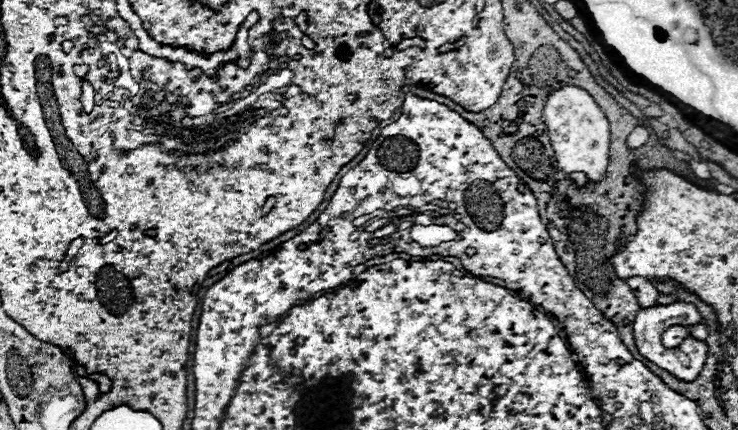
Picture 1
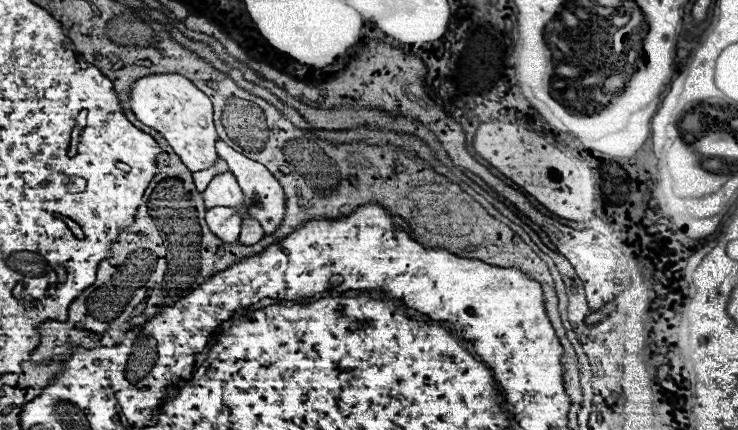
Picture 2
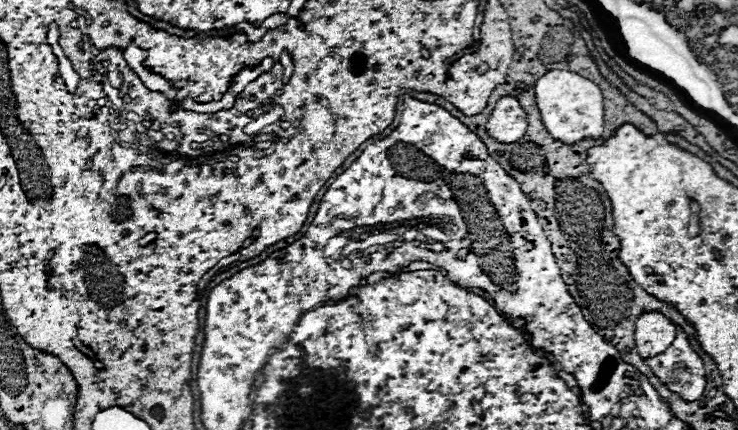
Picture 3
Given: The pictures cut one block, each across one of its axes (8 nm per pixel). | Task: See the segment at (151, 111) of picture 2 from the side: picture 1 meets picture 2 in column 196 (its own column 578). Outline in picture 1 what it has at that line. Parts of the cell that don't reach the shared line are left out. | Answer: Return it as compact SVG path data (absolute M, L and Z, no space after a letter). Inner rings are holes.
M564 86L548 96L544 116L546 130L556 154L556 164L562 172L586 172L592 182L600 182L608 168L610 128L608 118L594 102L594 98L576 86Z

